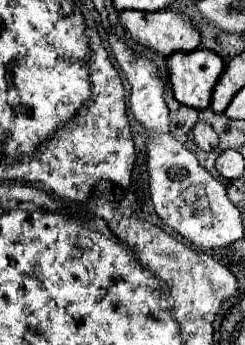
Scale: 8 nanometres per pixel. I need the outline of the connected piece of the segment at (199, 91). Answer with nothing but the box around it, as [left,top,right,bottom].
[169,49,223,109]

